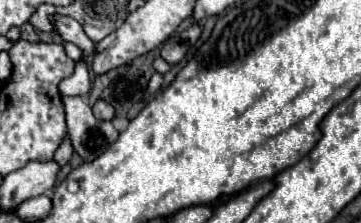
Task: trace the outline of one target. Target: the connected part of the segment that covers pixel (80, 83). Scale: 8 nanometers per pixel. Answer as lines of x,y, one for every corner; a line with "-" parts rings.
83,60
75,64
75,72
59,82
59,92
63,96
87,96
89,92
89,72

